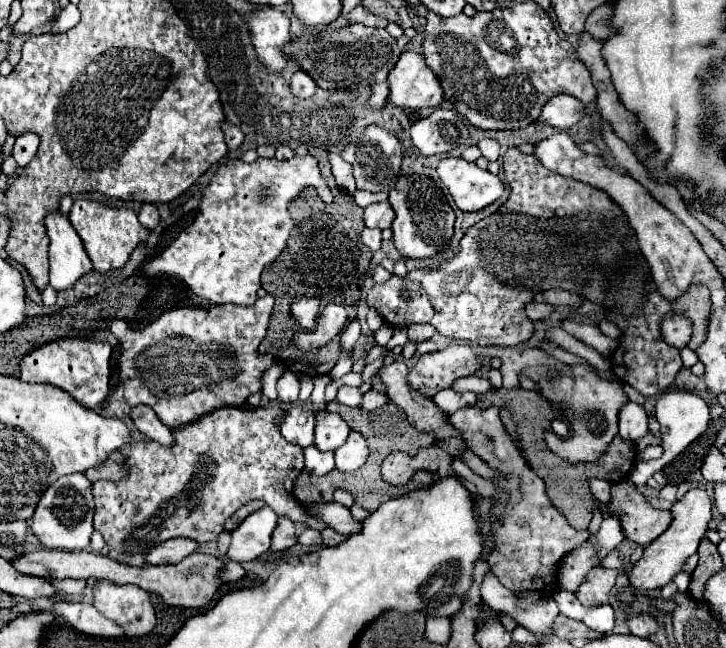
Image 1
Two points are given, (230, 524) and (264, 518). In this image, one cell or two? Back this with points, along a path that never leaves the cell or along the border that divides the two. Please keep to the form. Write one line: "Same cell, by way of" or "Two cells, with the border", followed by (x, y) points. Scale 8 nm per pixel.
Two cells, with the border (231, 534), (252, 512), (262, 509), (264, 506), (266, 506)

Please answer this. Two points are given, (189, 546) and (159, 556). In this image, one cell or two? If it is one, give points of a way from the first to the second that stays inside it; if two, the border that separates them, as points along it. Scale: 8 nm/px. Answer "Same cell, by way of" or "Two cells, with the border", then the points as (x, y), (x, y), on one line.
Same cell, by way of (174, 553)

